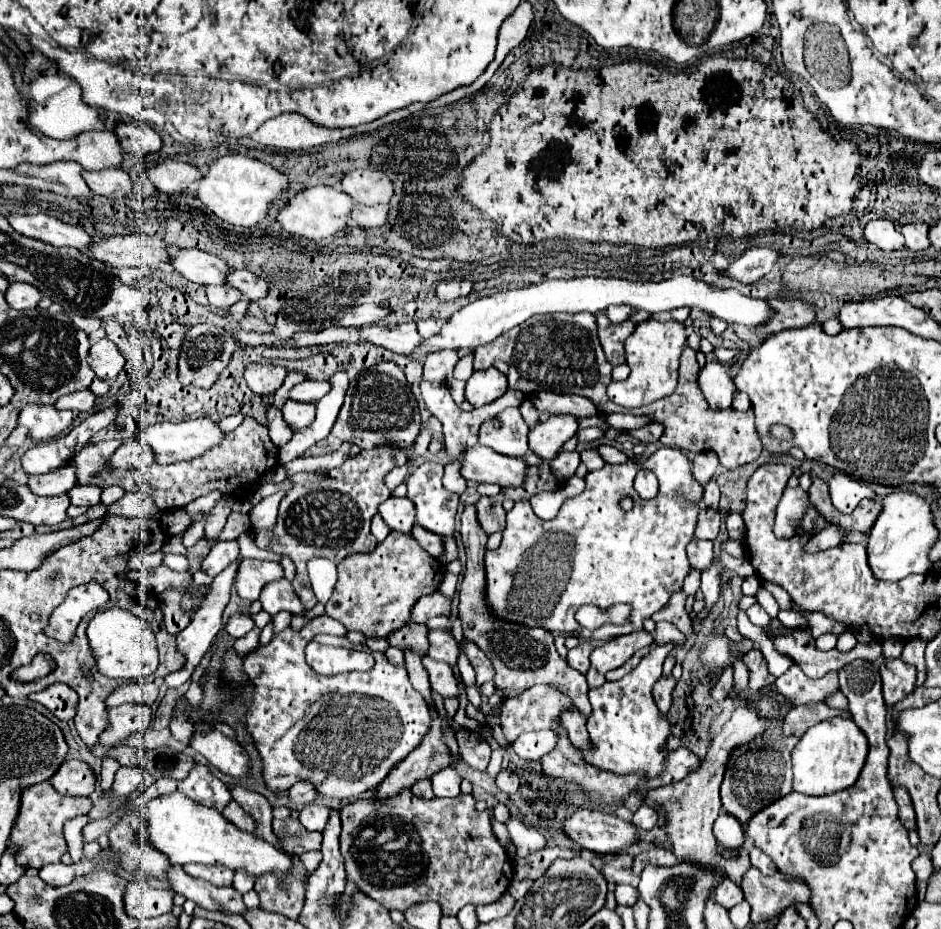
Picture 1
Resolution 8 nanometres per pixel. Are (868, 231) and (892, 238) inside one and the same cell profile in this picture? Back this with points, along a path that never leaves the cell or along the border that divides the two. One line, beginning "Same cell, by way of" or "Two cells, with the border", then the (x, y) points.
Same cell, by way of (880, 234)

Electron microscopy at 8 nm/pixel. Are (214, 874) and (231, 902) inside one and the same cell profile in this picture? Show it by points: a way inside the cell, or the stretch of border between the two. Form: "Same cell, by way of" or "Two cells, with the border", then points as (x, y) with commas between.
Two cells, with the border (183, 867), (183, 870), (187, 872), (187, 874), (190, 874), (195, 878), (206, 880), (208, 883), (214, 884), (218, 887), (232, 887)

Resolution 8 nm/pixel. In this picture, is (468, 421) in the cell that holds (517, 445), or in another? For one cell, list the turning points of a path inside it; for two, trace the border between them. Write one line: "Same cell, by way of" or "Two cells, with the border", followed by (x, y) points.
Two cells, with the border (478, 443), (478, 433), (481, 424), (484, 421), (492, 420), (496, 415), (498, 415), (499, 412), (502, 412), (507, 408), (519, 407)

